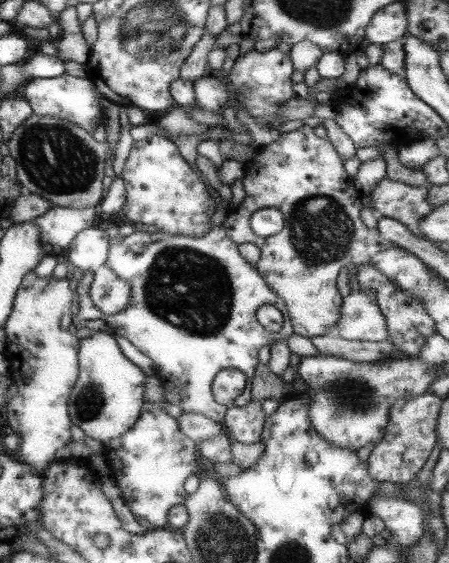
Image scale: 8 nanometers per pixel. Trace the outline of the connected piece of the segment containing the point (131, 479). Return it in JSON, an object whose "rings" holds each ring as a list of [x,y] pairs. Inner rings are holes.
{"rings":[[[143,402],[135,424],[120,434],[117,439],[109,440],[102,444],[102,455],[107,461],[109,477],[119,487],[123,501],[129,506],[132,515],[140,522],[161,529],[167,524],[167,511],[173,505],[183,504],[187,493],[183,490],[183,483],[187,476],[195,475],[196,470],[202,465],[197,455],[196,444],[179,430],[176,418],[167,415],[163,409],[151,402]]]}

